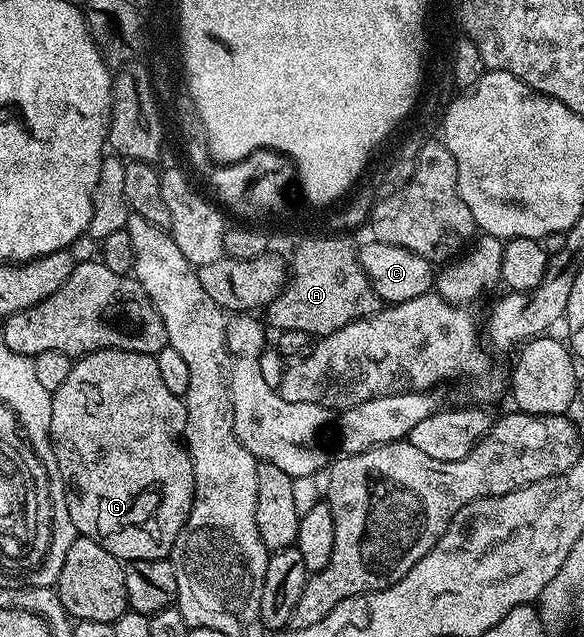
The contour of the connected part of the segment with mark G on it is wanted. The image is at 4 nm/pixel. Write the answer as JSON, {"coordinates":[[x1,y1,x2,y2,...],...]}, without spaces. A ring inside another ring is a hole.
{"coordinates":[[114,348,89,352,74,363,71,374,67,374,63,386,59,386,59,390,55,390,52,394,49,443,53,445,53,453,57,459,56,475,61,476,60,483,65,491,67,510,70,511,71,522,74,523,77,533,99,542,99,546,103,546,103,550,107,550,107,554,111,554,116,560,122,562,166,559,173,551,175,538,183,530,183,526,191,514,195,494,195,474,193,473,193,460,189,457,183,443,187,422,185,401,182,397,171,394,171,390,167,390,163,377,159,375,159,362,156,355,148,356]]}

